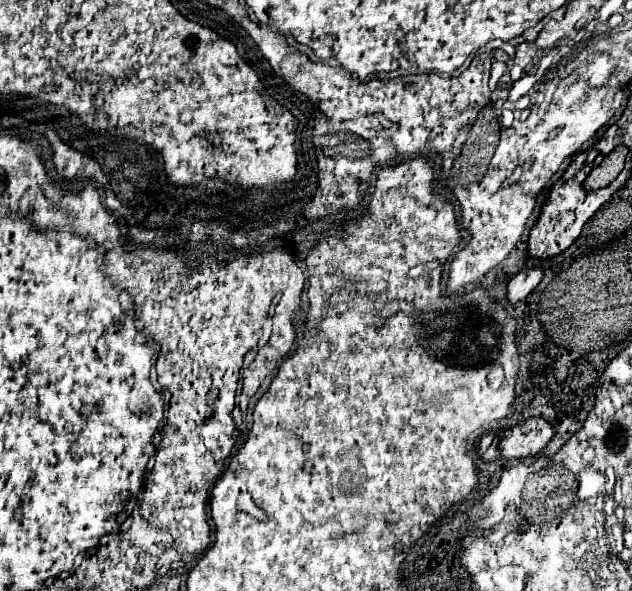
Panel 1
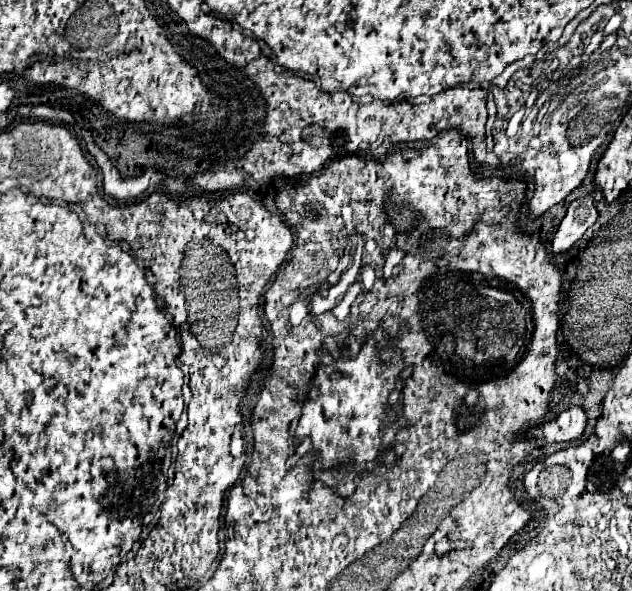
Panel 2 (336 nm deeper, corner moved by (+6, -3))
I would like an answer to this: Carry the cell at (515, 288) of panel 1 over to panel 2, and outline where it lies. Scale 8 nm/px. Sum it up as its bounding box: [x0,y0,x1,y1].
[552,196,598,254]

